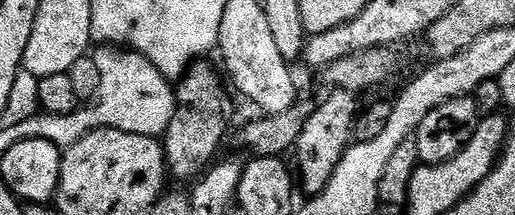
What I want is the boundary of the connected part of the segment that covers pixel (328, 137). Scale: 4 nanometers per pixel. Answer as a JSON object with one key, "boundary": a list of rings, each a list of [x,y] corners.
{"boundary":[[[332,89],[327,95],[329,96],[315,110],[313,108],[310,111],[295,147],[301,184],[305,196],[309,198],[322,194],[327,187],[339,161],[352,143],[355,119],[359,113],[358,99],[354,93]]]}

